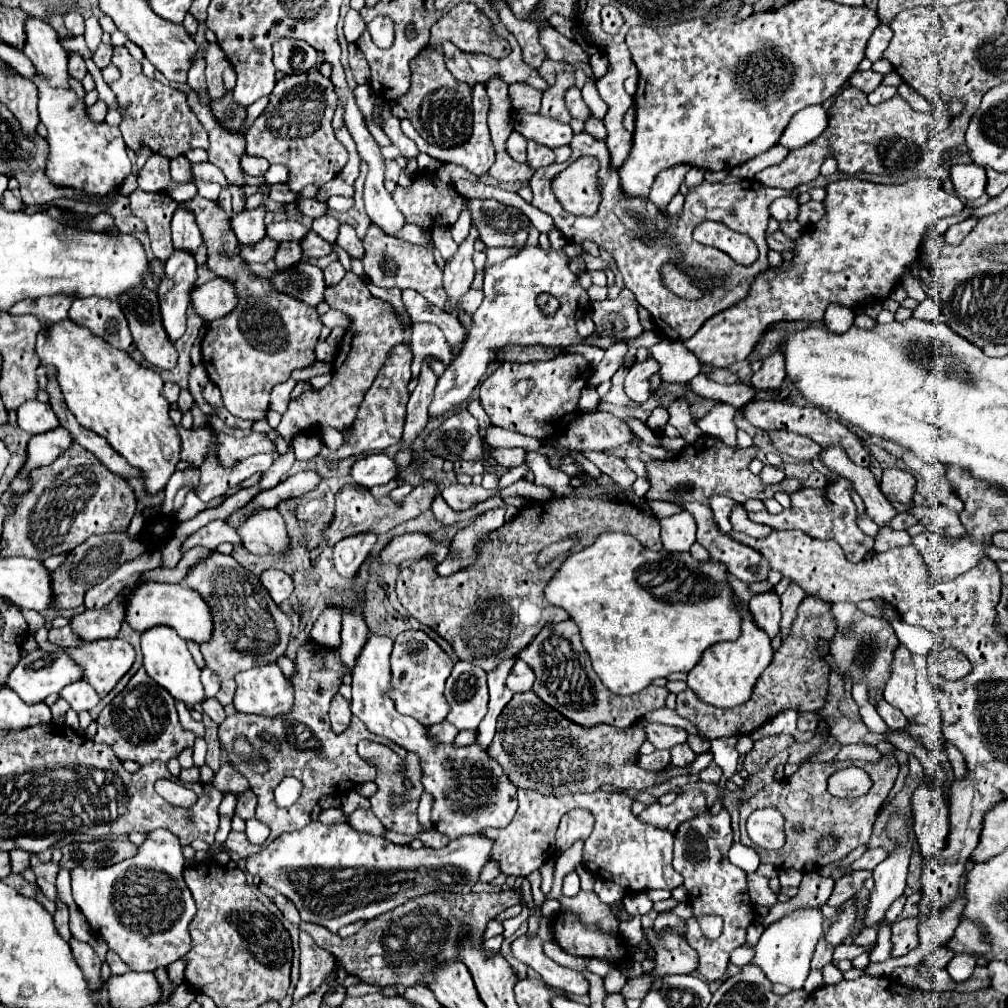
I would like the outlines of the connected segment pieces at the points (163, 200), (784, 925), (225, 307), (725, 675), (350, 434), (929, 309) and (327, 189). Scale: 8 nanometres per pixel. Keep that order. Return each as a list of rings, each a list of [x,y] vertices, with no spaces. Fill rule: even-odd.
[[[141,189],[129,195],[131,211],[135,217],[143,219],[151,239],[151,249],[159,261],[167,261],[173,253],[171,243],[171,217],[177,203],[169,199],[167,193],[145,193]]]
[[[819,907],[815,909],[797,909],[783,917],[781,921],[769,925],[755,945],[755,955],[751,959],[753,965],[761,967],[765,977],[771,983],[785,983],[789,987],[803,987],[809,975],[809,963],[815,951],[815,945],[823,931],[823,913]]]
[[[211,279],[195,289],[191,289],[191,307],[205,321],[211,323],[219,317],[225,317],[237,305],[235,287],[225,279]]]
[[[741,609],[743,613],[743,625],[741,625],[741,637],[737,641],[727,641],[709,647],[703,653],[703,659],[695,665],[695,669],[689,671],[687,685],[689,689],[707,705],[713,705],[717,709],[733,709],[749,701],[753,687],[759,679],[759,675],[765,671],[773,657],[771,641],[769,637],[757,629],[757,625],[751,619],[751,613],[747,609]]]
[[[395,345],[389,351],[389,361],[381,367],[381,373],[375,377],[371,389],[365,393],[363,403],[359,405],[359,413],[355,419],[355,425],[345,433],[345,443],[339,449],[327,449],[321,445],[319,455],[325,461],[339,461],[345,457],[359,457],[371,451],[383,451],[403,437],[403,423],[407,417],[407,401],[409,401],[409,389],[407,385],[412,378],[411,363],[412,352],[409,345]]]
[[[933,299],[921,301],[921,303],[917,305],[917,309],[913,311],[913,317],[915,317],[915,319],[921,319],[921,321],[941,321],[941,319],[943,319],[943,315],[941,315],[941,311],[937,309],[937,305],[935,305]]]
[[[335,177],[333,181],[325,183],[325,185],[319,189],[319,193],[317,193],[317,197],[315,197],[315,199],[325,201],[325,199],[329,199],[331,195],[345,195],[345,197],[353,197],[353,187],[351,187],[351,185],[347,185],[343,179]]]

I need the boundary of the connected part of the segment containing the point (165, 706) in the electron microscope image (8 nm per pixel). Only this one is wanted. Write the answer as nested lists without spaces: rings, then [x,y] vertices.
[[[139,669],[127,687],[101,711],[97,719],[97,735],[93,737],[97,743],[111,745],[113,753],[119,761],[137,761],[139,765],[147,765],[149,761],[169,761],[177,757],[185,747],[193,747],[195,735],[181,727],[173,697],[161,689],[145,669]]]

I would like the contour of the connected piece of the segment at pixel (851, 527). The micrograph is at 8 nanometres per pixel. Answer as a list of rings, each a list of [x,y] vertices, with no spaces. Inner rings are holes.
[[[839,479],[833,485],[827,485],[823,489],[803,489],[801,493],[795,493],[791,497],[791,509],[785,509],[779,515],[771,515],[767,511],[761,513],[749,513],[749,519],[753,523],[761,523],[767,525],[771,529],[783,531],[783,529],[799,529],[803,533],[807,533],[813,539],[833,539],[841,545],[841,549],[845,551],[845,557],[853,563],[858,563],[865,559],[865,555],[873,549],[873,539],[869,535],[865,535],[857,523],[857,509],[855,503],[851,501],[851,481],[847,479]]]

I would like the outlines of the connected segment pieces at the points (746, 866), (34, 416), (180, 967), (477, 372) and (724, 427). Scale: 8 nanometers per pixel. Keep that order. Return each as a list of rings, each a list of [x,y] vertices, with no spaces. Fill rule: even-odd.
[[[735,841],[735,845],[729,849],[727,857],[733,865],[737,865],[739,869],[743,869],[747,873],[757,871],[757,867],[759,867],[759,855],[757,855],[755,847],[747,847],[741,841]]]
[[[31,399],[31,401],[25,401],[19,409],[17,409],[17,425],[31,433],[31,435],[39,435],[39,433],[45,433],[45,431],[51,431],[59,425],[57,421],[57,415],[53,413],[51,405],[49,403],[41,403],[37,399]]]
[[[179,959],[179,961],[171,963],[167,969],[169,969],[169,977],[173,979],[173,983],[181,985],[181,979],[183,979],[183,973],[185,973],[185,961]]]
[[[559,229],[549,233],[549,249],[541,247],[523,247],[517,255],[509,257],[503,263],[497,263],[485,271],[483,293],[485,299],[481,307],[473,313],[473,329],[469,329],[469,339],[451,367],[439,377],[435,397],[429,407],[429,417],[437,419],[445,411],[455,405],[461,405],[471,391],[481,381],[489,363],[497,363],[495,355],[505,345],[575,345],[581,341],[577,335],[575,323],[577,319],[588,315],[590,298],[587,291],[577,285],[577,275],[569,269],[569,257],[565,255],[563,247],[567,245],[565,235]],[[541,293],[549,293],[559,301],[559,309],[553,315],[545,315],[539,305],[537,297]]]
[[[715,403],[713,409],[697,421],[697,425],[701,427],[705,435],[717,437],[725,445],[737,449],[737,437],[735,437],[737,427],[733,423],[733,417],[735,417],[735,407],[725,405],[725,403]]]

